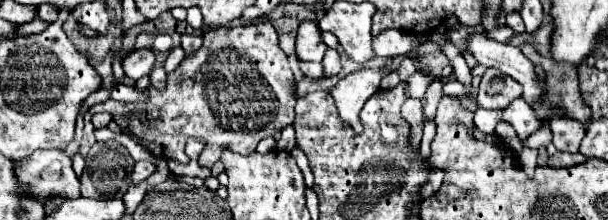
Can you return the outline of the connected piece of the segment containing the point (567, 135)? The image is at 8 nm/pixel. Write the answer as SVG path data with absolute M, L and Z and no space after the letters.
M553 117L549 123L553 131L553 145L557 147L557 151L577 153L579 143L585 137L585 127L579 121L567 117Z

